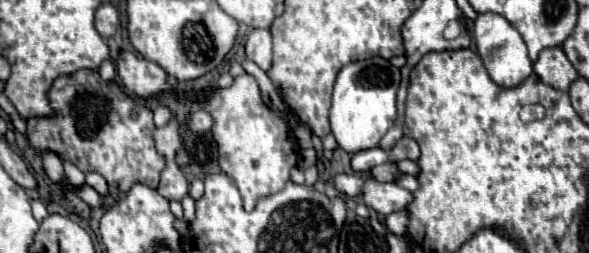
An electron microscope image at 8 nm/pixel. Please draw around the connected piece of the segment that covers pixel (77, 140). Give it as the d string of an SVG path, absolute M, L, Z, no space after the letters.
M79 70L71 76L57 78L49 92L49 100L55 108L51 118L27 120L27 138L33 148L53 150L61 160L71 160L81 172L99 172L111 186L117 186L119 192L129 190L133 182L145 182L147 186L157 188L165 160L157 154L153 144L153 112L149 108L133 104L133 100L121 92L115 82L105 82L95 70Z

